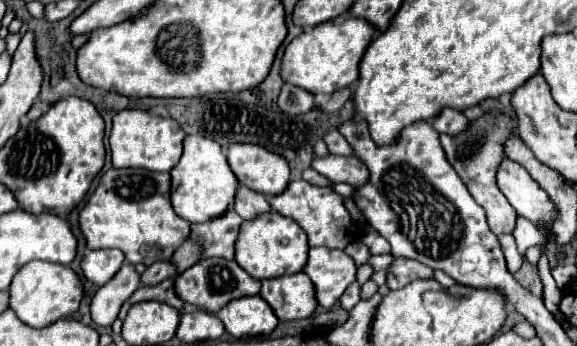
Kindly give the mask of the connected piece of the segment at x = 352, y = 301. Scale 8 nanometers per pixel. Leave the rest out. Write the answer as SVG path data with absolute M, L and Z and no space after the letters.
M353 282L353 284L345 290L345 294L341 296L341 306L343 306L345 310L351 310L351 308L359 302L359 290L361 290L359 282Z

